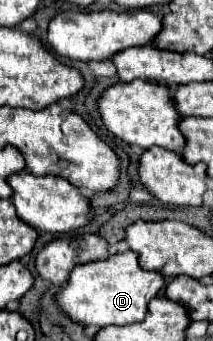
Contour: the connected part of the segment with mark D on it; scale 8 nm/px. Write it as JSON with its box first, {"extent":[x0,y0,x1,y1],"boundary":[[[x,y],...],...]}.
{"extent":[57,251,165,325],"boundary":[[[135,251],[117,253],[105,261],[91,261],[77,265],[71,271],[69,283],[57,295],[57,303],[63,311],[83,325],[129,325],[145,319],[147,305],[165,289],[165,277],[157,271],[145,271],[139,267],[139,255]]]}

